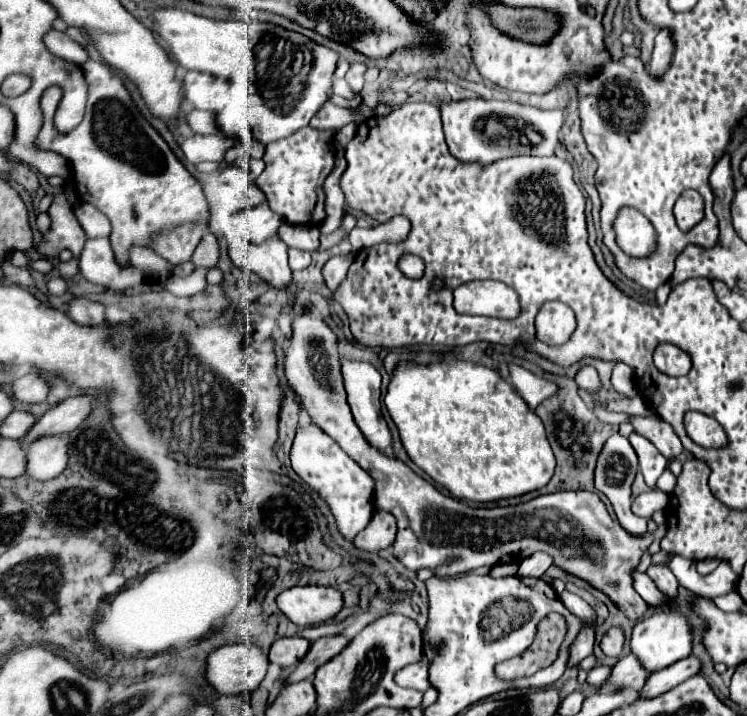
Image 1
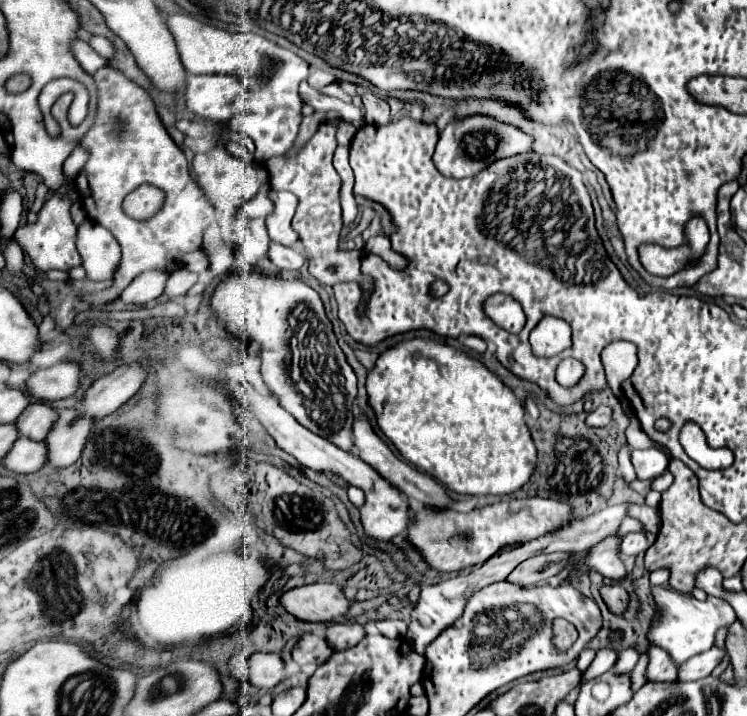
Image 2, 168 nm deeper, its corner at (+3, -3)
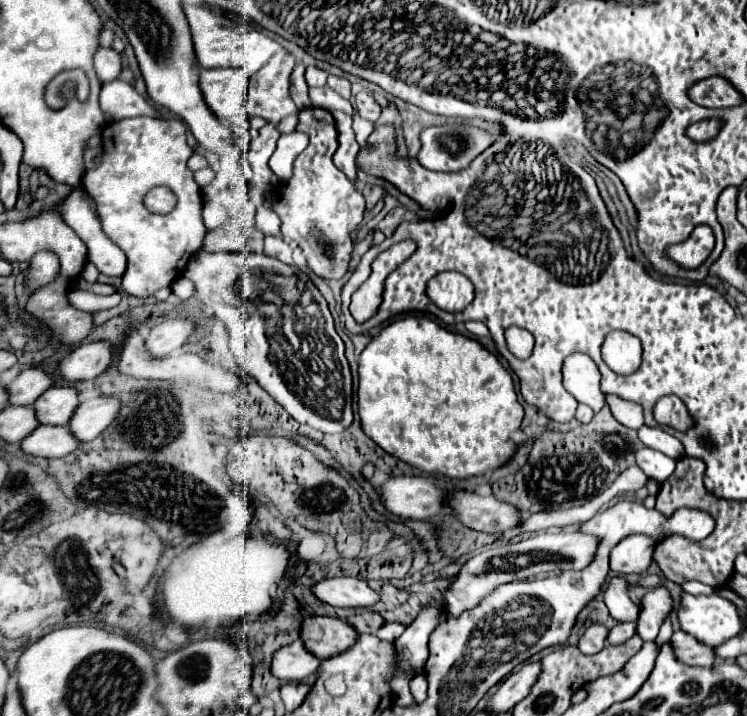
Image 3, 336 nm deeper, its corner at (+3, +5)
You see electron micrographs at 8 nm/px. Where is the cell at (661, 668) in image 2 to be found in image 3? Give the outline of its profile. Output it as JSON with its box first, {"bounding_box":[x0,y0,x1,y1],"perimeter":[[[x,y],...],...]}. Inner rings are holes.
{"bounding_box":[670,630,716,668],"perimeter":[[[674,630],[672,638],[670,638],[670,646],[674,648],[674,656],[678,656],[678,660],[682,660],[682,664],[710,668],[716,662],[712,646],[704,646],[680,630]]]}

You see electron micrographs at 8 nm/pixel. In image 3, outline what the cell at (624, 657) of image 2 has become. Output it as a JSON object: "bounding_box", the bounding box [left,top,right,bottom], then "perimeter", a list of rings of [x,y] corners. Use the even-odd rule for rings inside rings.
{"bounding_box":[636,588,672,642],"perimeter":[[[654,588],[650,592],[646,592],[646,596],[642,598],[640,604],[640,616],[638,616],[638,624],[636,624],[636,634],[646,642],[646,640],[654,640],[658,636],[658,630],[666,618],[666,614],[670,612],[672,600],[666,588]]]}

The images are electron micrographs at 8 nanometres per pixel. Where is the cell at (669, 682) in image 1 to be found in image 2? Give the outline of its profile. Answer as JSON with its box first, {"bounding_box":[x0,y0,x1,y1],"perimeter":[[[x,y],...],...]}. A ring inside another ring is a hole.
{"bounding_box":[678,646,726,680],"perimeter":[[[718,646],[710,648],[708,652],[702,652],[688,662],[678,666],[678,680],[700,680],[710,676],[710,672],[724,660],[726,652]]]}

